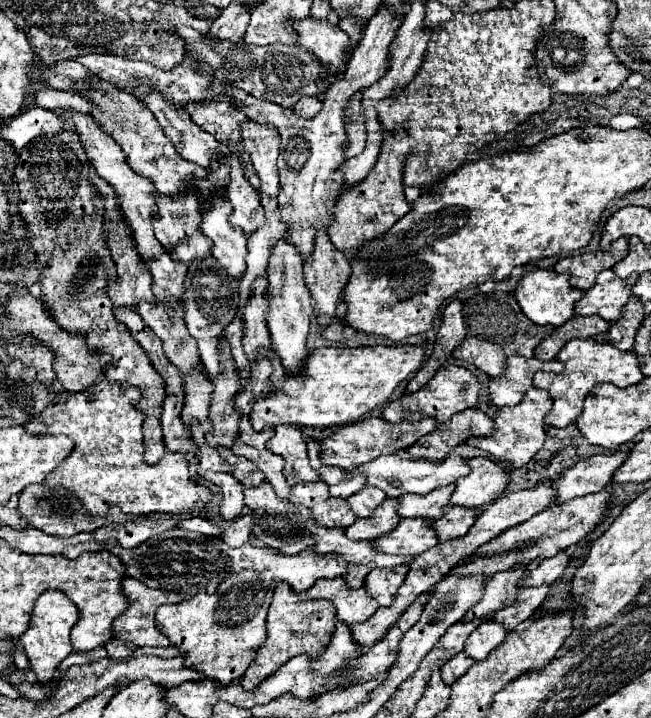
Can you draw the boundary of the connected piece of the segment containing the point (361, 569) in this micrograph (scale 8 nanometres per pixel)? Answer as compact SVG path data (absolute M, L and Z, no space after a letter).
M347 565L349 567L349 573L345 575L345 581L351 589L359 589L363 587L363 581L365 581L365 575L371 571L369 565Z

